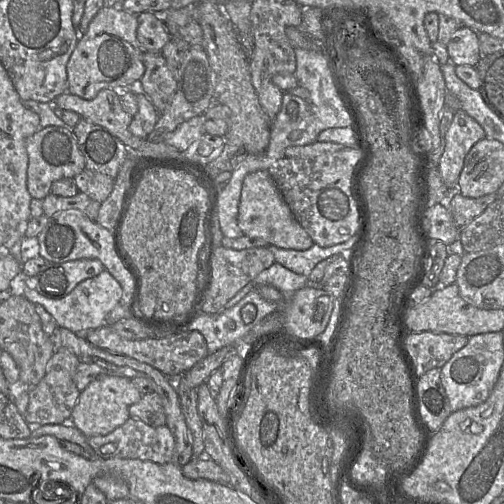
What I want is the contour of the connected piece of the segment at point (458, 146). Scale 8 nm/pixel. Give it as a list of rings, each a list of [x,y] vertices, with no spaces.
[[[463,109],[455,111],[446,133],[446,145],[438,166],[444,183],[452,191],[456,190],[465,156],[475,143],[485,137],[484,129],[476,120]]]

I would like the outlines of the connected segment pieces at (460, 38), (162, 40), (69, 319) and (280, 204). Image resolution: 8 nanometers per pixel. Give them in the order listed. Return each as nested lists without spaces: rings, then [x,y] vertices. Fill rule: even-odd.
[[[460,26],[452,34],[446,47],[450,62],[455,66],[468,65],[476,67],[482,58],[478,33],[466,26]]]
[[[142,12],[137,15],[136,37],[143,51],[161,52],[171,36],[164,22],[153,12]]]
[[[105,269],[97,276],[79,283],[67,296],[52,300],[36,290],[25,288],[23,296],[33,304],[41,305],[55,319],[56,325],[82,335],[106,325],[110,312],[122,299],[123,289],[118,281]]]
[[[268,170],[246,175],[242,183],[237,224],[243,235],[262,239],[281,249],[303,251],[314,243],[294,217]]]

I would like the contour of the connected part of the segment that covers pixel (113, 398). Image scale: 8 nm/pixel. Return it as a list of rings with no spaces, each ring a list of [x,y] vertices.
[[[105,373],[81,391],[72,410],[69,423],[86,437],[106,435],[123,425],[129,416],[129,407],[140,401],[142,394],[132,383],[131,378]]]

